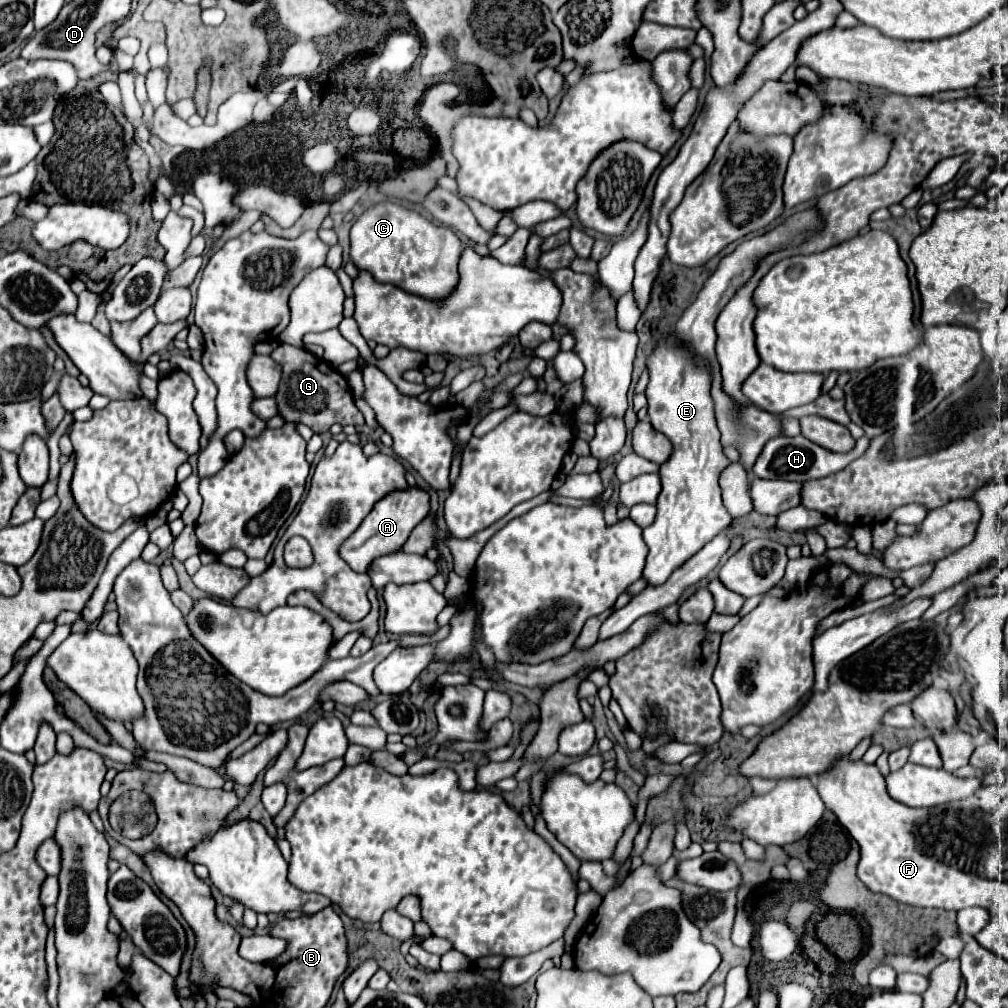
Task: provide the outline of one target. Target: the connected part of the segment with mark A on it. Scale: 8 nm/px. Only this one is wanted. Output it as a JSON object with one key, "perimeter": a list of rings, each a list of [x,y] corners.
{"perimeter":[[[407,488],[387,494],[375,504],[361,526],[339,546],[339,556],[357,572],[367,572],[367,566],[389,552],[397,552],[407,542],[413,528],[429,514],[429,494],[419,488]]]}

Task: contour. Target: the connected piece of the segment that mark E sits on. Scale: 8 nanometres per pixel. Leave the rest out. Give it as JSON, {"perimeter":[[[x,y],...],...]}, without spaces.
{"perimeter":[[[663,340],[649,356],[647,368],[651,376],[645,390],[649,422],[673,444],[671,458],[659,470],[663,490],[657,498],[657,518],[643,532],[645,544],[649,546],[643,578],[647,586],[661,586],[677,566],[683,566],[687,558],[695,556],[723,526],[729,526],[733,518],[721,502],[721,488],[717,484],[729,460],[723,456],[719,442],[721,434],[709,396],[711,378],[705,366],[685,346],[667,344],[667,340]]]}

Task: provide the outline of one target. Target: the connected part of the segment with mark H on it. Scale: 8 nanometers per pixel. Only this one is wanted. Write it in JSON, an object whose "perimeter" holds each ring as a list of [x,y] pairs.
{"perimeter":[[[795,436],[795,438],[773,438],[765,444],[761,456],[757,458],[755,466],[753,466],[753,474],[757,478],[763,480],[795,480],[795,482],[809,482],[809,480],[817,480],[829,474],[835,474],[839,470],[843,470],[849,462],[853,462],[855,458],[862,456],[863,452],[869,448],[867,436],[857,440],[857,446],[853,448],[853,452],[849,454],[837,454],[837,452],[829,452],[821,446],[817,446],[815,442],[803,438],[803,436]]]}

